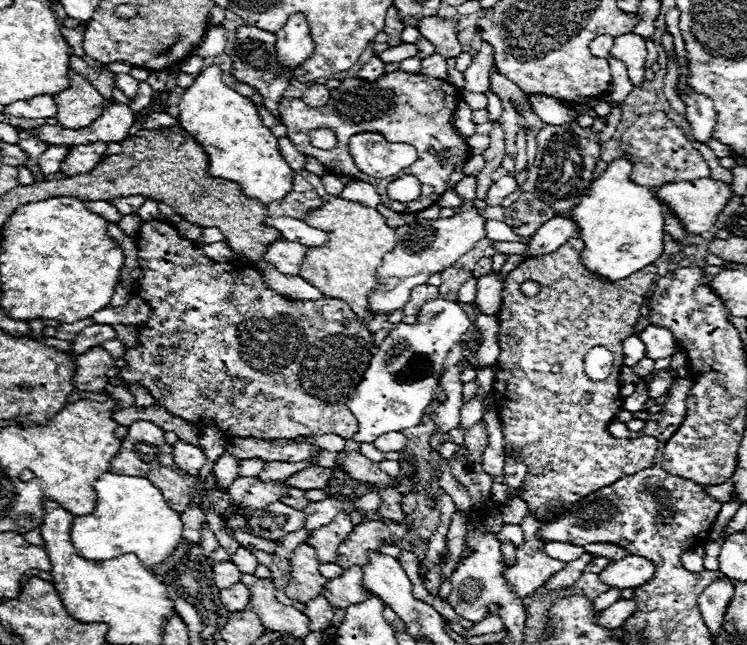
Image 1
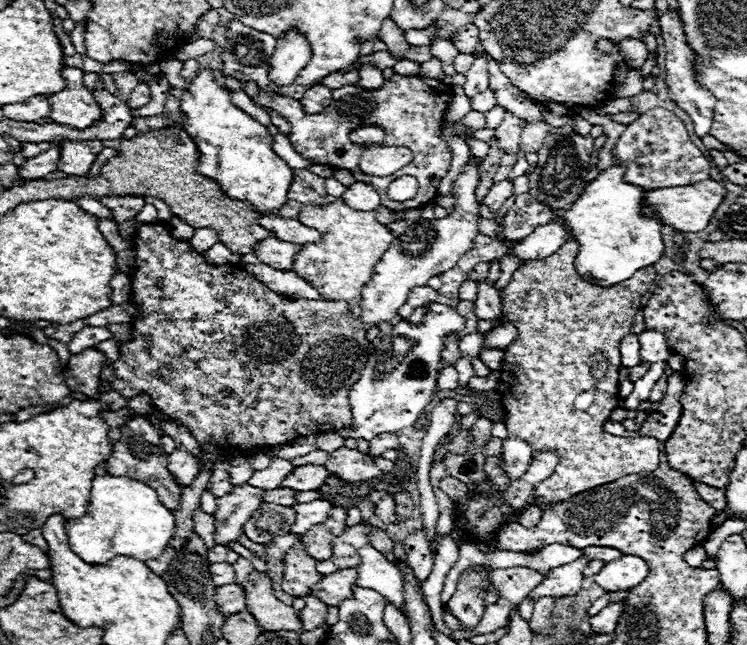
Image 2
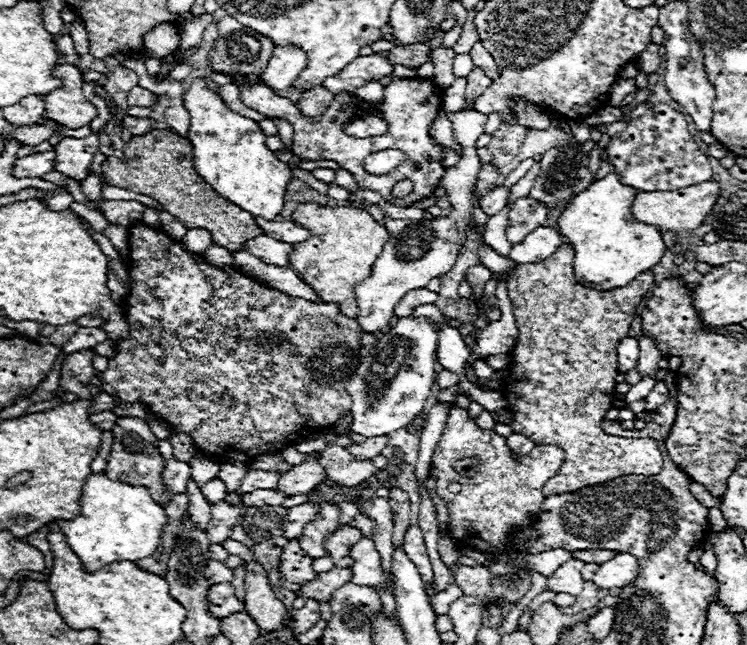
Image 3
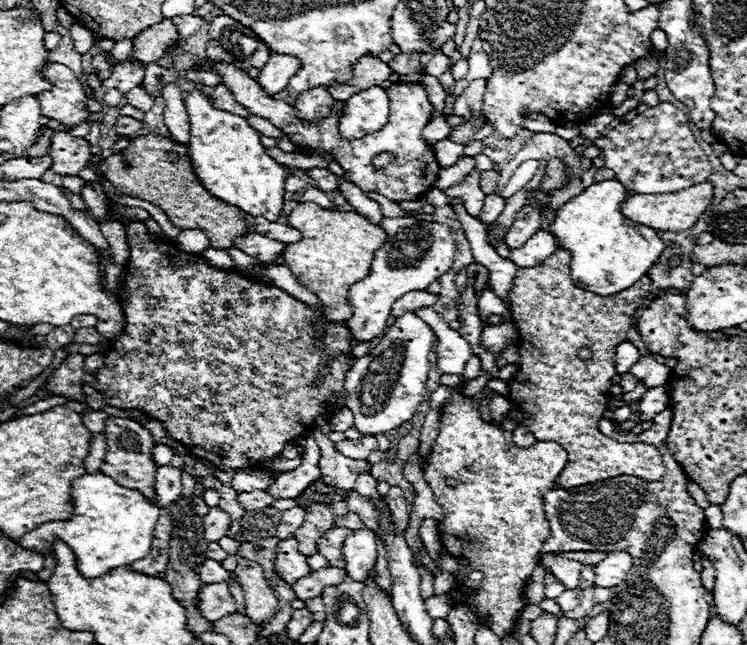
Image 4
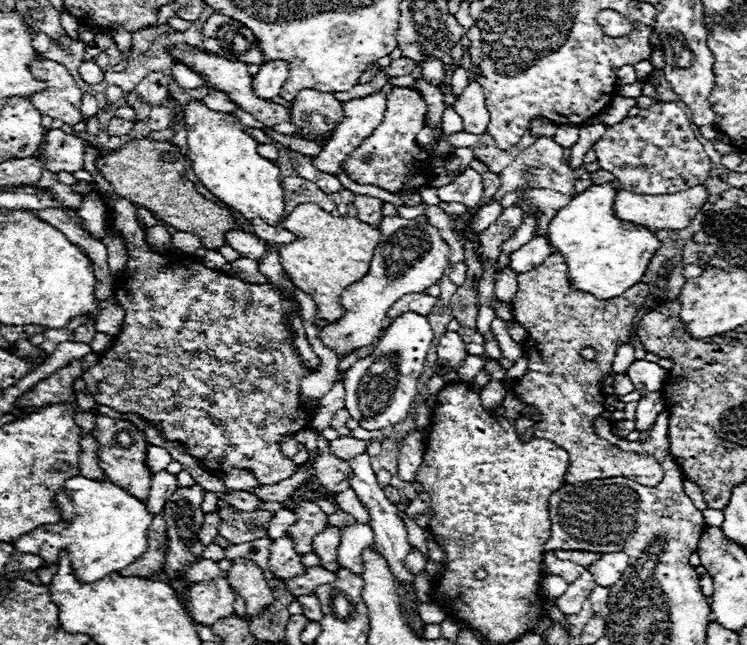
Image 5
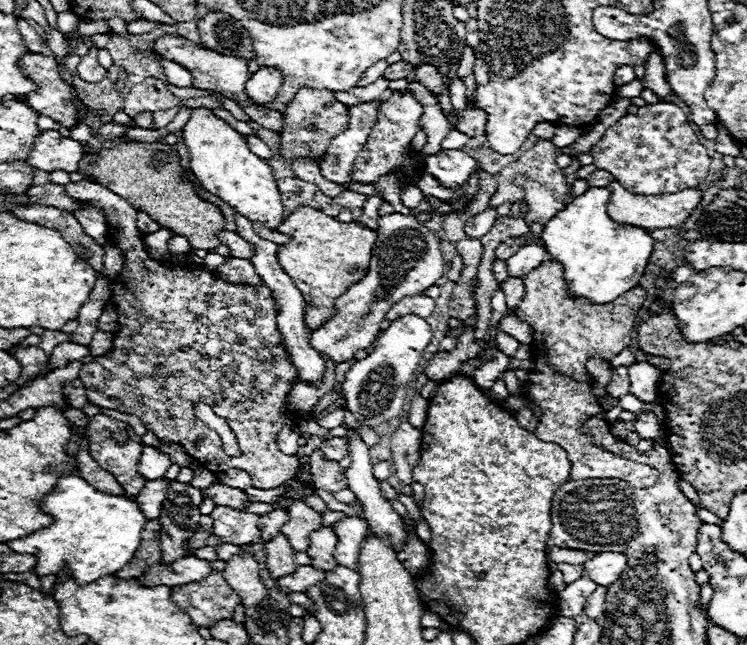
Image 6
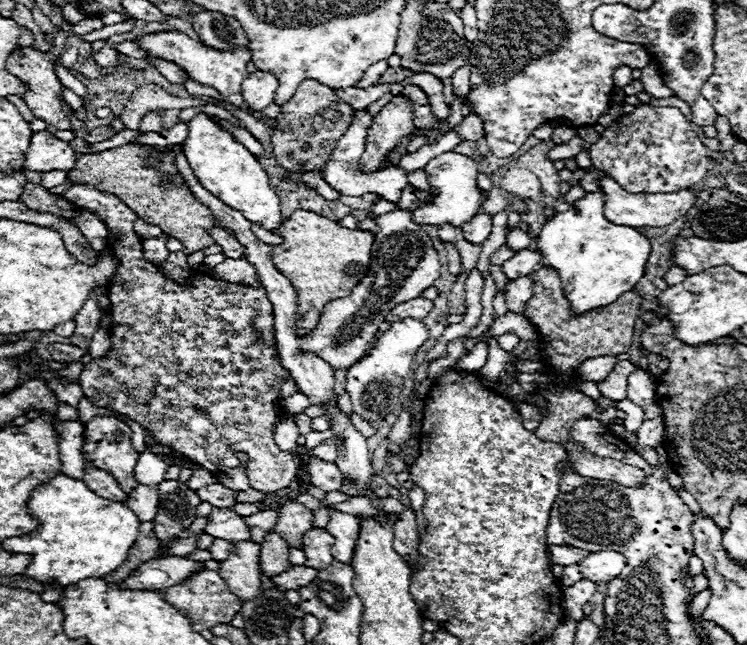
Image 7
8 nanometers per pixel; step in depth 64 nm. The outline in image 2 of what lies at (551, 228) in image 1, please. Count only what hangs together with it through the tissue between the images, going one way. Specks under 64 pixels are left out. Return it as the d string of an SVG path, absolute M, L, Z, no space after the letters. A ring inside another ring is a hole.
M552 220L544 224L544 228L536 228L532 236L520 240L520 244L512 244L510 254L528 262L528 260L542 260L552 256L566 240L570 238L568 230L562 226L562 222Z

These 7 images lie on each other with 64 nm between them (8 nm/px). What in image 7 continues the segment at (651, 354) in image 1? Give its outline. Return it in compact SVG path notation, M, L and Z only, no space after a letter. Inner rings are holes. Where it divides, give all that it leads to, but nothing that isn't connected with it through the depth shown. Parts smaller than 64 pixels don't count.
M638 368L636 372L632 372L630 374L630 378L628 378L628 390L626 390L626 398L628 400L632 400L636 406L640 406L640 408L644 408L644 406L648 406L648 404L654 404L654 390L656 390L656 386L654 386L654 382L652 380L648 380L648 370L642 370L642 368Z

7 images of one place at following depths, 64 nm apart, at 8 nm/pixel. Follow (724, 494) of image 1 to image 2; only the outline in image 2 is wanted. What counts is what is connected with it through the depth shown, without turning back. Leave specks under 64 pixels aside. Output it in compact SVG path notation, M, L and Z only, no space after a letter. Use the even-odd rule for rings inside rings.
M694 482L694 488L696 488L696 492L700 494L700 498L702 498L706 504L712 504L712 508L722 510L722 508L726 506L724 490L716 490L716 488L704 486L704 484L700 484L700 482Z

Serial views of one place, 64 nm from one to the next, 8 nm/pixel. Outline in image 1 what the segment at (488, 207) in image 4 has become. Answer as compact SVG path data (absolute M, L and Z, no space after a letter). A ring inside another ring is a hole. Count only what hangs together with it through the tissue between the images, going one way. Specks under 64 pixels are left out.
M504 176L504 178L496 180L496 182L490 186L484 202L490 204L490 206L500 206L502 200L504 200L508 194L512 194L516 188L518 188L518 186L516 186L516 180L514 180L512 176Z

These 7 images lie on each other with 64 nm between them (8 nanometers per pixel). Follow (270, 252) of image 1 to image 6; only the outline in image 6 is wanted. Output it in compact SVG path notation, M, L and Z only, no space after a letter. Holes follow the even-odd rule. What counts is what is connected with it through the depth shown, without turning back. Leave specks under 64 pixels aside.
M220 230L218 238L220 238L220 244L228 246L228 250L230 250L232 256L236 256L236 258L250 258L252 256L252 244L248 244L246 240L242 240L236 232Z

